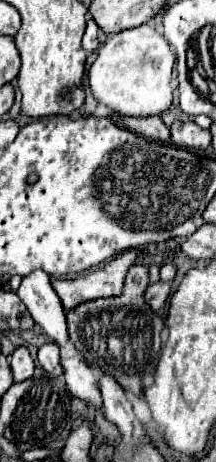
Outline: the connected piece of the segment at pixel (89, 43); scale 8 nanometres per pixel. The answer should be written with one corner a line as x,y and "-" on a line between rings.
89,18
87,20
87,30
85,30
85,36
83,36
83,48
87,52
95,52
99,42
97,42
97,32
99,32
99,26

